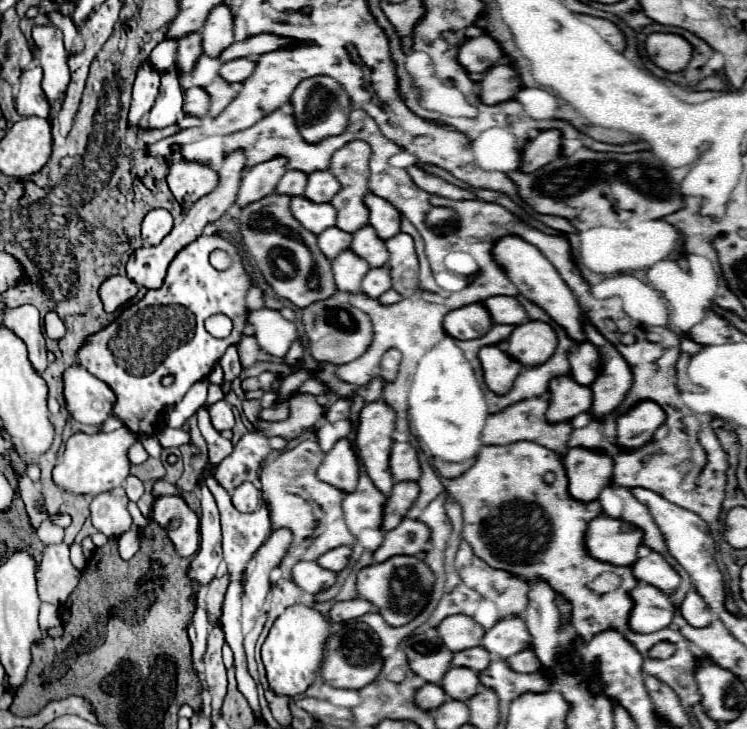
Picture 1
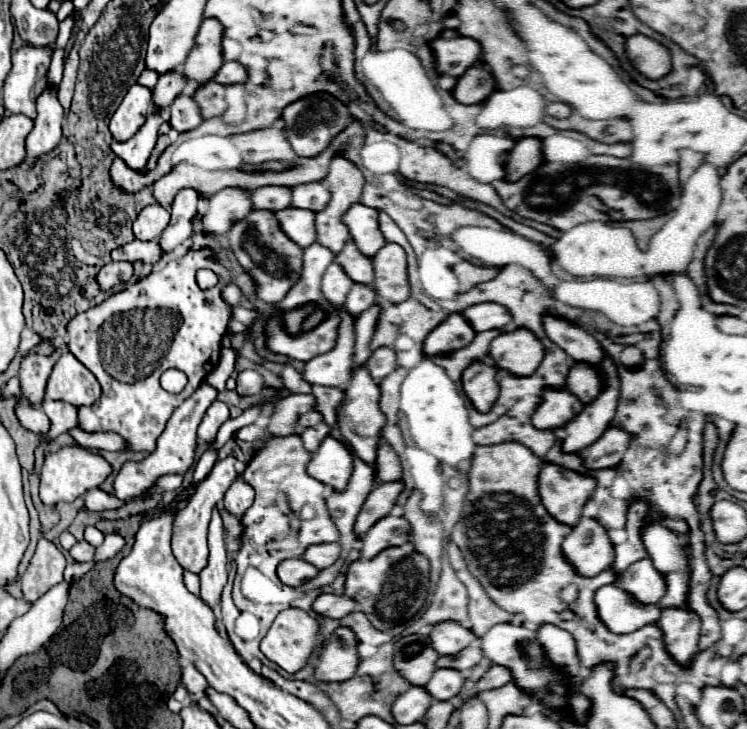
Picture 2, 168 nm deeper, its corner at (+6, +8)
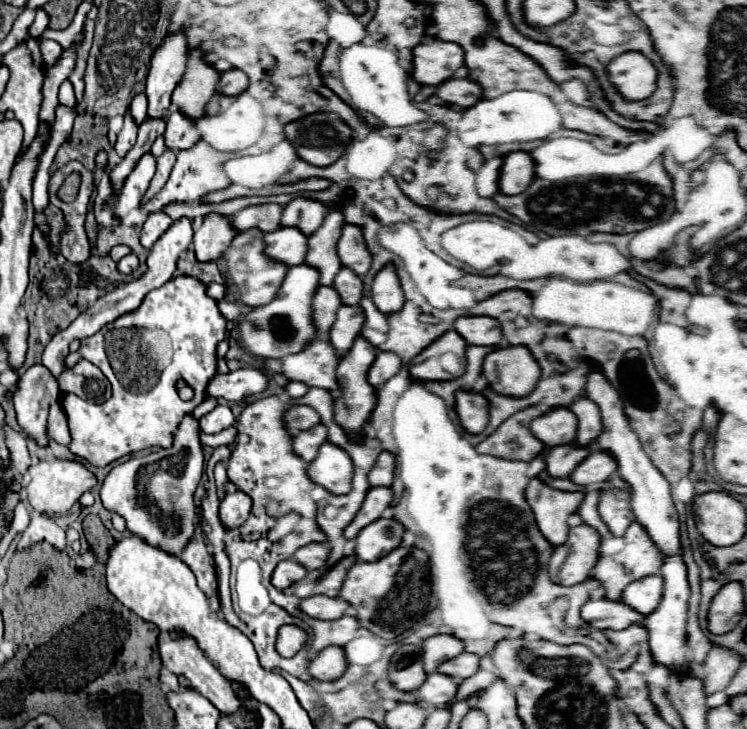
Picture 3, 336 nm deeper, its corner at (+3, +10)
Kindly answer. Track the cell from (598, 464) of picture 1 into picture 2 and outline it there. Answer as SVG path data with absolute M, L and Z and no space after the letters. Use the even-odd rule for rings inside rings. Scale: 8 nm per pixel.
M544 464L538 474L538 494L546 512L560 524L574 526L582 516L586 500L592 496L596 482L590 476Z

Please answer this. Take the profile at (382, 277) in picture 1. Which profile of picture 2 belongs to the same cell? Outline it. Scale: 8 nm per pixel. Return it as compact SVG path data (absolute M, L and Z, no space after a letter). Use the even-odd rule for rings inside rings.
M354 284L342 308L344 308L354 320L358 320L358 316L360 316L364 310L368 310L368 308L374 304L374 300L376 300L374 290L370 290L370 288L358 288L358 284Z

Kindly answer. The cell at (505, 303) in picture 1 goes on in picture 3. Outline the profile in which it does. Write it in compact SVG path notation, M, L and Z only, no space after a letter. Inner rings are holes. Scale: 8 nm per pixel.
M461 316L455 320L453 328L467 340L467 344L475 346L497 346L503 340L501 326L485 316Z

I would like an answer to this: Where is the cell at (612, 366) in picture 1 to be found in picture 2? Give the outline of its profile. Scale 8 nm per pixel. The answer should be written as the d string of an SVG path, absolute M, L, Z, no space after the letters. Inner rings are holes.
M608 356L606 368L610 368L610 392L600 392L598 400L594 400L590 408L584 406L584 410L566 426L568 436L562 440L562 452L582 452L586 446L594 444L604 434L610 420L614 420L618 404L618 376Z

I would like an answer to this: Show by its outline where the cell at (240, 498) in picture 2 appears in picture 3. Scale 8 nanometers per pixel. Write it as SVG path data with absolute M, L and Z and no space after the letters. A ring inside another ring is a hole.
M241 490L229 492L219 504L221 522L225 522L227 528L241 526L251 514L251 504L253 504L253 500L249 498L249 494L245 494Z

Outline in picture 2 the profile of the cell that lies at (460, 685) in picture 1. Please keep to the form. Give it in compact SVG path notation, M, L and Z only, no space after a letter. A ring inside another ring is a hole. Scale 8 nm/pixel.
M442 668L442 670L436 670L430 678L430 682L424 686L426 692L434 698L434 700L450 700L454 698L464 686L464 678L460 672L454 672L450 668Z

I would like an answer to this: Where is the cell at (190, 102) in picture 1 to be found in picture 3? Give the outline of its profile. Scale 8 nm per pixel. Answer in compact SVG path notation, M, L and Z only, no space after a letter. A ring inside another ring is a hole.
M169 110L167 130L165 130L165 144L171 150L185 150L191 148L201 138L197 122L189 122L185 114L177 114L177 110Z

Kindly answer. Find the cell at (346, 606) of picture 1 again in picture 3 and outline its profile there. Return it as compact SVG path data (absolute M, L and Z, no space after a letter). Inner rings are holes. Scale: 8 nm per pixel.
M309 596L301 600L301 610L313 618L319 620L337 620L347 612L349 604L337 596L337 598L329 598L329 596Z

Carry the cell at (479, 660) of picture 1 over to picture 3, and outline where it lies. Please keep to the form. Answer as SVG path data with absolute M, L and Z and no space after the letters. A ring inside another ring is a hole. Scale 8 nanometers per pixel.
M463 652L455 658L451 658L449 662L443 662L437 670L441 674L447 674L447 676L453 676L453 678L469 678L473 676L477 670L479 670L479 656L477 654L471 654L471 652Z

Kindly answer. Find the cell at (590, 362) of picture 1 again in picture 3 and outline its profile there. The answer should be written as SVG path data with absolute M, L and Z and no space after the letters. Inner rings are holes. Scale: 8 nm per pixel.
M587 396L577 398L569 410L577 416L579 420L579 430L577 430L577 444L585 446L597 440L599 432L601 432L601 414L597 410L597 404L593 400L589 400Z

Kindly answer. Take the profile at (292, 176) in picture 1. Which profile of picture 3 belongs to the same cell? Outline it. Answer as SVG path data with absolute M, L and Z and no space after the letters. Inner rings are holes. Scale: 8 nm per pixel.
M257 204L257 206L249 206L239 210L231 224L239 230L245 232L253 226L261 228L263 232L271 232L275 228L279 228L279 220L281 220L281 206L279 204Z

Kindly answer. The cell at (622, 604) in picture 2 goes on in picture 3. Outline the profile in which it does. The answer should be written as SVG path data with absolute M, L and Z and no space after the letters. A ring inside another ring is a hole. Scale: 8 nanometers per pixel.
M597 598L589 600L581 608L581 618L597 630L625 630L631 624L645 620L645 614L637 614L637 610L625 606L625 602L609 602L607 598Z

